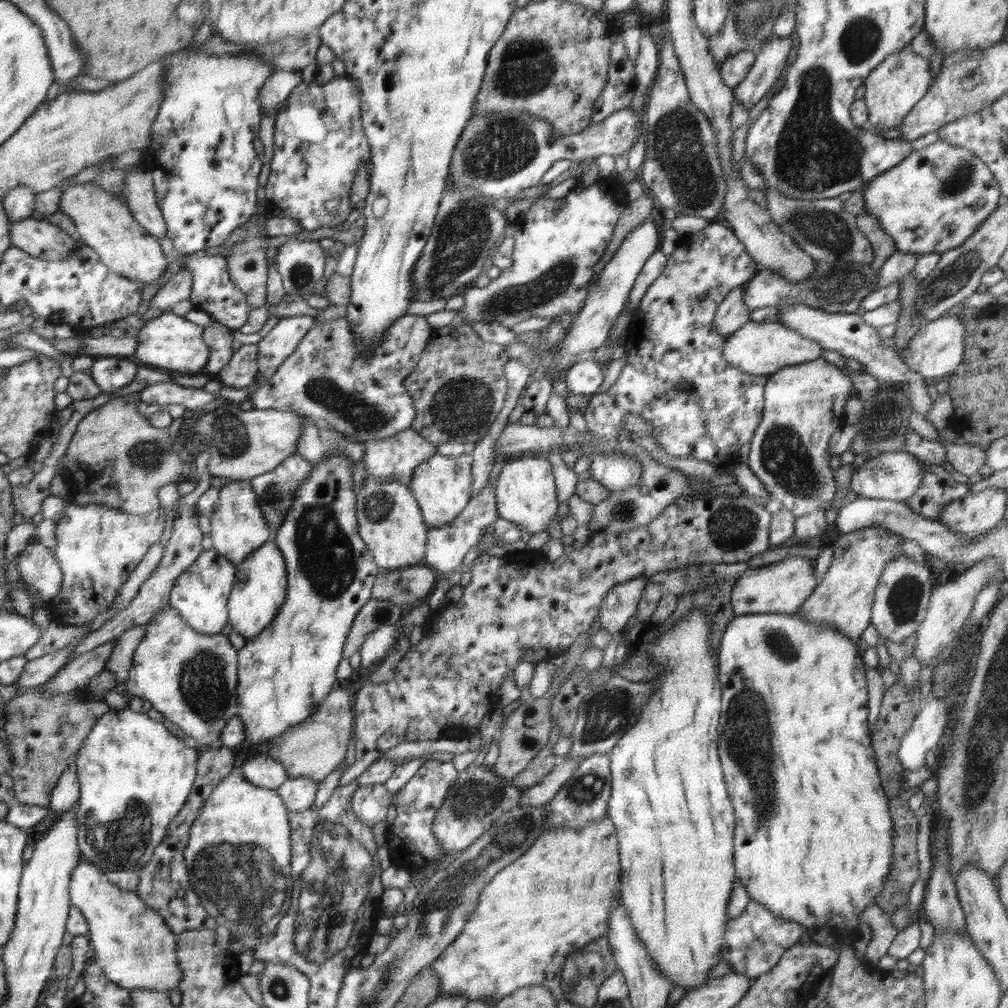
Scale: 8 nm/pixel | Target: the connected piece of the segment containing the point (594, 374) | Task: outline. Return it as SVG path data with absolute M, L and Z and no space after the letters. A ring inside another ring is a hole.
M596 360L578 362L569 367L562 378L567 382L568 390L575 395L592 395L604 378L604 369Z

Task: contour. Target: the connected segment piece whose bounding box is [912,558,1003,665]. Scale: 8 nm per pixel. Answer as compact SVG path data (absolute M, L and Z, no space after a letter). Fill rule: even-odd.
M984 558L968 566L962 576L958 576L954 582L946 581L941 586L934 587L928 610L924 621L918 626L917 639L913 654L921 664L925 665L932 658L938 658L940 652L956 638L966 620L970 617L972 606L976 597L984 587L990 583L1000 584L1003 581L1003 573L1000 568L1000 561L997 558Z

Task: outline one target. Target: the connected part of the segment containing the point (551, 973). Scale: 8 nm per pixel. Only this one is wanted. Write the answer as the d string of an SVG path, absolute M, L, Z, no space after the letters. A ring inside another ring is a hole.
M606 816L595 823L588 823L586 828L554 828L554 830L545 830L520 858L504 867L483 888L475 912L470 915L456 940L442 952L441 956L430 964L430 968L440 977L439 995L462 995L467 998L468 1002L487 998L494 1004L494 1002L498 1002L501 998L512 994L515 990L530 985L540 985L549 988L554 996L560 995L560 985L563 979L562 972L567 956L582 950L583 946L590 944L593 940L607 936L609 929L608 917L617 903L620 877L619 842L610 817Z

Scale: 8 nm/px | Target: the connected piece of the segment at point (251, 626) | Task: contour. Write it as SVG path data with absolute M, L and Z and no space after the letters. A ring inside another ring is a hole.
M268 540L263 547L252 552L247 559L238 566L235 576L235 587L228 598L231 610L232 629L246 640L257 638L264 629L274 621L284 600L287 599L287 566L282 550L274 540Z

